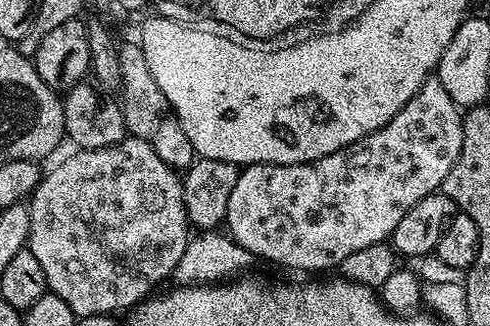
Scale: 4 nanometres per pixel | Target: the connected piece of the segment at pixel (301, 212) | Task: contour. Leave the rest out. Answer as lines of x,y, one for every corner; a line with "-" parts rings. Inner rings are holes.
430,76
398,115
361,141
310,165
243,166
226,207
227,232
245,251
257,258
265,257
276,265
305,269
308,275
319,274
316,273
319,269
335,270
346,255
354,255
354,251
362,251
362,247
387,242
402,215
406,215
418,199
426,199
426,195
443,186
446,175
450,175
450,167
454,167
462,151
463,122
461,106
446,95
446,87
442,87
439,77

